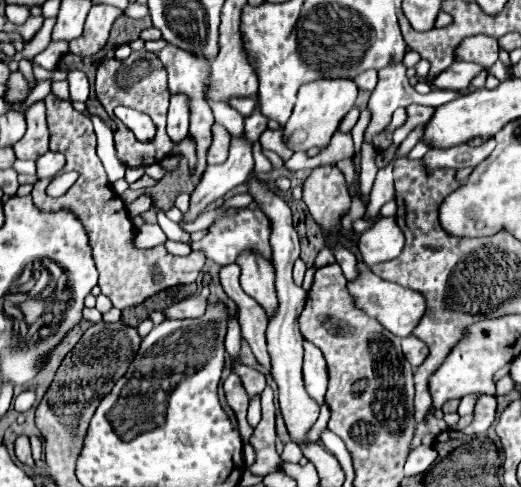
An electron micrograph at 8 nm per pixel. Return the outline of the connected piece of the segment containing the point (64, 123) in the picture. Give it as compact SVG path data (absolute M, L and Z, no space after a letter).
M48 94L44 100L46 104L46 120L50 128L50 150L58 150L66 156L64 172L78 170L80 178L74 182L74 186L60 198L50 198L44 190L50 184L50 180L40 178L34 184L32 198L34 204L46 212L70 208L74 210L92 244L92 254L96 260L96 268L100 272L98 286L102 288L102 294L108 296L118 310L140 306L144 300L152 298L154 294L180 286L180 284L192 284L196 282L198 274L202 272L206 264L206 256L200 250L192 250L188 256L174 256L170 254L164 244L154 248L136 248L136 228L134 222L128 216L128 210L122 202L122 198L110 188L110 182L106 178L104 166L96 154L96 134L92 120L78 110L72 108L68 100L58 100L54 94Z

